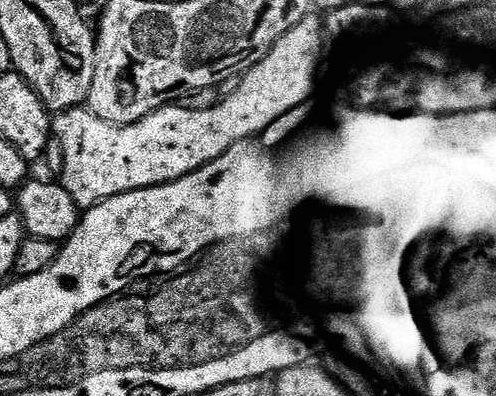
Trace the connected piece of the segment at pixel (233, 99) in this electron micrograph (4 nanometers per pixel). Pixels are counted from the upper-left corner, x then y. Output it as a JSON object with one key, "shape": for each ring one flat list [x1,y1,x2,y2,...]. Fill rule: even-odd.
{"shape":[[310,17,299,18,280,37,275,38,265,53,257,59,259,62,239,80,238,87,215,106,193,110,190,106,167,104,159,106,157,110,150,111,140,120,127,126,114,126,110,122,100,120,89,108,61,111,52,122,52,138,55,143,58,141,58,150,62,153,61,186,69,192,72,200,80,208,95,206,106,198,124,192,163,186,166,182,174,182,185,174,191,174,211,159,218,158,231,143,259,135,292,108,309,103,318,74,320,78,320,55,324,50,319,19,317,22]]}

